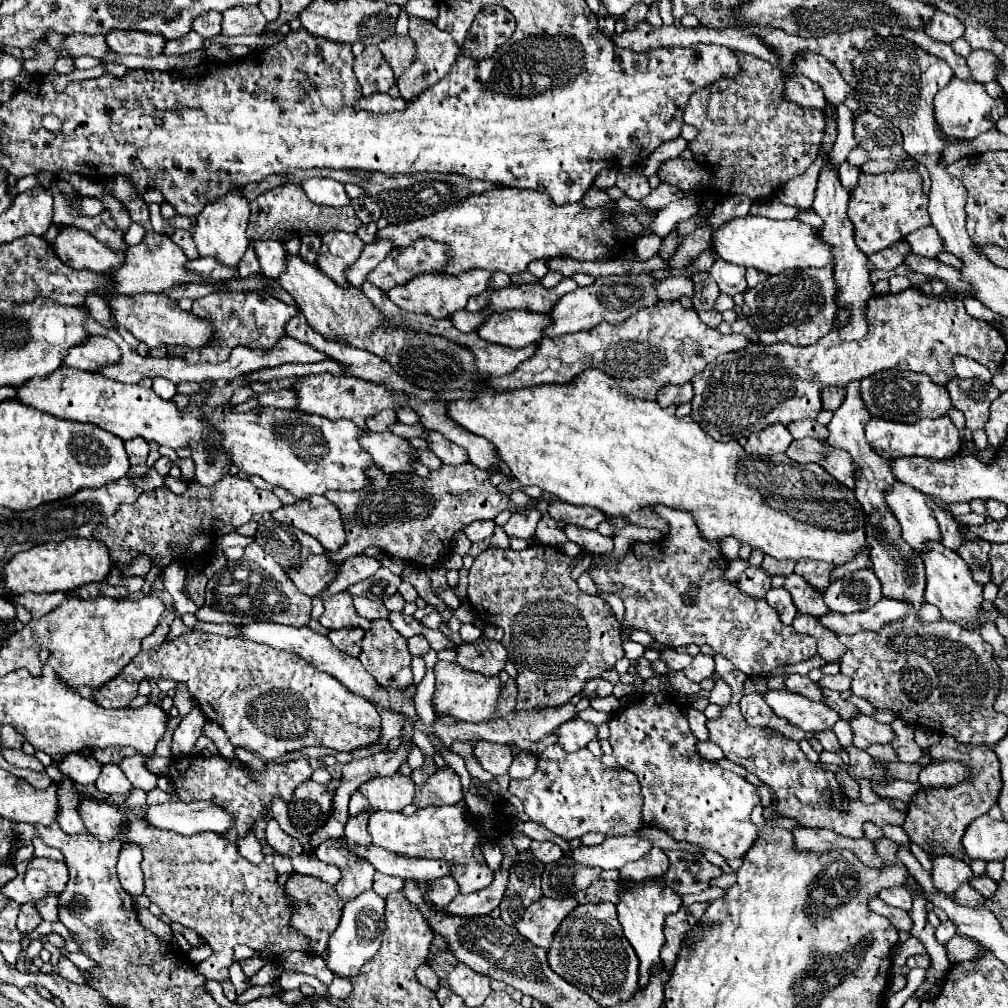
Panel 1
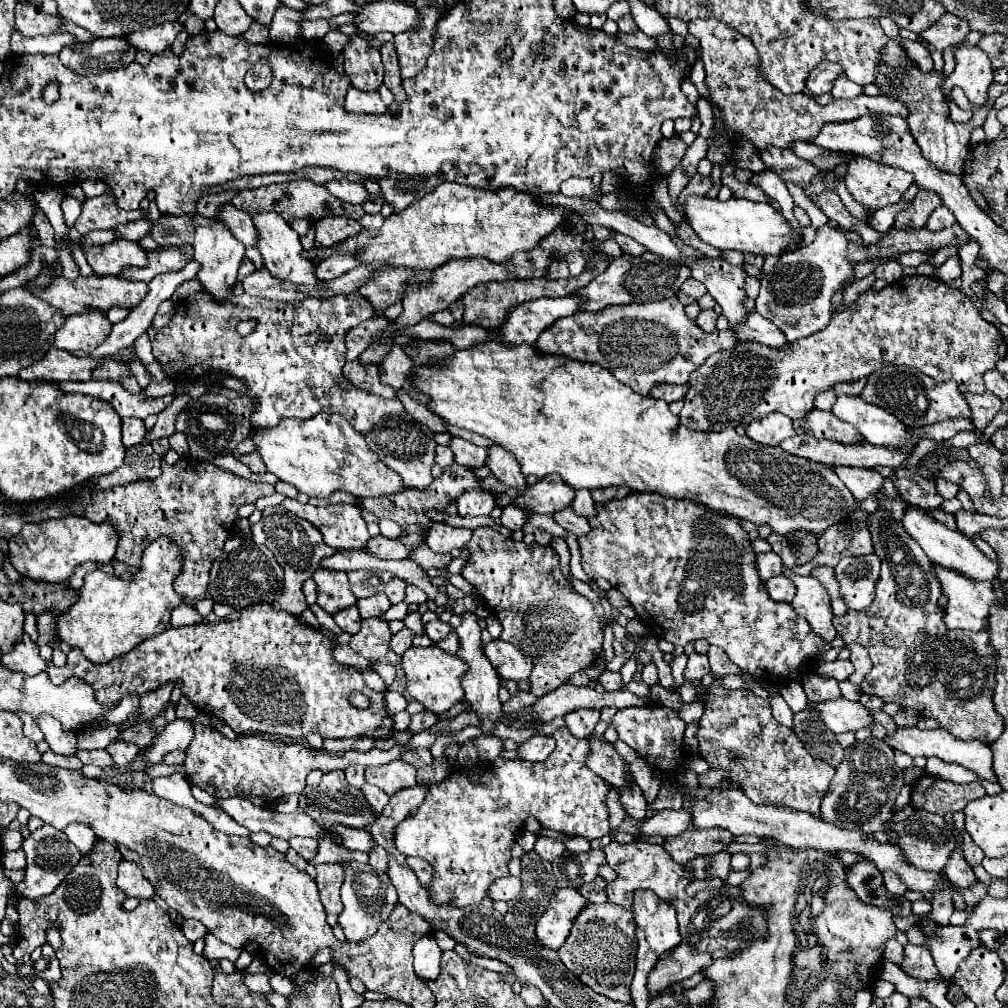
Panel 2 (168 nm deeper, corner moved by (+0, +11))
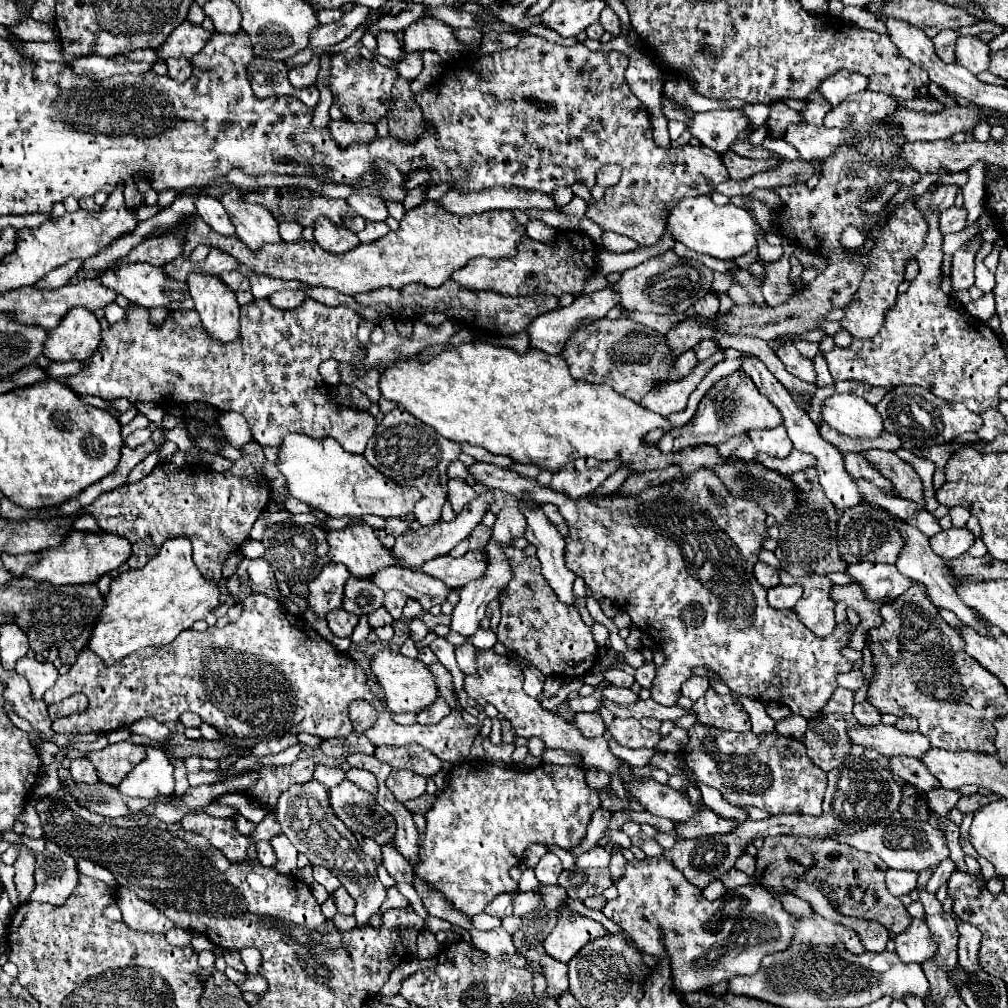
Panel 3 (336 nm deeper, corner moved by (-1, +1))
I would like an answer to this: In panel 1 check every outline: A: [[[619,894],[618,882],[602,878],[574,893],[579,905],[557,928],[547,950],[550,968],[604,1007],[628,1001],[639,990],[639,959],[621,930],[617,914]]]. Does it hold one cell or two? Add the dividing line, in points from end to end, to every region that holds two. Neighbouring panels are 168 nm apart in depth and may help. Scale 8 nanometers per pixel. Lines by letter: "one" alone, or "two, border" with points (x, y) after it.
A: two, border (579, 904), (607, 901), (616, 904)

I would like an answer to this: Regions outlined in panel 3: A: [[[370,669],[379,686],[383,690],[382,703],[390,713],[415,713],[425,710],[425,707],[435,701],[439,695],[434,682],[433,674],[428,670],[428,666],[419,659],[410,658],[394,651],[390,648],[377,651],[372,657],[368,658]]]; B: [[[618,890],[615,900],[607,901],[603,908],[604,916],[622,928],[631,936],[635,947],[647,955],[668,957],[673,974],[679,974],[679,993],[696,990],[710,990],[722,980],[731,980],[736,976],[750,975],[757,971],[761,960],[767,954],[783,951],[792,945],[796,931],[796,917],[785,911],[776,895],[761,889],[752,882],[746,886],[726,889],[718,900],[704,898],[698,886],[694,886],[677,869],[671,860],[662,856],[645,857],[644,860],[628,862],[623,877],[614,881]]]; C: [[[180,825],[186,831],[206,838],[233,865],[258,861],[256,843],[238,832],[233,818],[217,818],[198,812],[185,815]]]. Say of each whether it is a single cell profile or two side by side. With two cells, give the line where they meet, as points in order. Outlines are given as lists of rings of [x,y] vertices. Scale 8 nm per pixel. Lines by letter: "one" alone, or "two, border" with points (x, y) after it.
A: one
B: one
C: one

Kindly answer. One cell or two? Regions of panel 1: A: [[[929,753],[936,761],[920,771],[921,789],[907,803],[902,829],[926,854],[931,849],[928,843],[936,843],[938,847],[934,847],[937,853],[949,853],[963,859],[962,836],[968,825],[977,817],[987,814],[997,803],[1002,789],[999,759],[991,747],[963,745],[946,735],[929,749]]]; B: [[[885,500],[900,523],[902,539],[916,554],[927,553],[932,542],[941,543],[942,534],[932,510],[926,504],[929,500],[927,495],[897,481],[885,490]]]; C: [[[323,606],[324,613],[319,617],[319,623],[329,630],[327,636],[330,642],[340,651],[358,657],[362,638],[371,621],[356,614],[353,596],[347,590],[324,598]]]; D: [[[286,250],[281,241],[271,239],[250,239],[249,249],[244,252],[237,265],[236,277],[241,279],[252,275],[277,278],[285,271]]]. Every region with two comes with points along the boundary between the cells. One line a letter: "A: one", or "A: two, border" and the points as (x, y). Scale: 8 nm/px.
A: two, border (936, 761), (961, 762), (969, 771), (969, 775), (959, 784), (921, 788)
B: one
C: two, border (365, 629), (361, 626), (343, 626), (338, 629), (329, 630)
D: two, border (249, 248), (254, 252), (261, 273)

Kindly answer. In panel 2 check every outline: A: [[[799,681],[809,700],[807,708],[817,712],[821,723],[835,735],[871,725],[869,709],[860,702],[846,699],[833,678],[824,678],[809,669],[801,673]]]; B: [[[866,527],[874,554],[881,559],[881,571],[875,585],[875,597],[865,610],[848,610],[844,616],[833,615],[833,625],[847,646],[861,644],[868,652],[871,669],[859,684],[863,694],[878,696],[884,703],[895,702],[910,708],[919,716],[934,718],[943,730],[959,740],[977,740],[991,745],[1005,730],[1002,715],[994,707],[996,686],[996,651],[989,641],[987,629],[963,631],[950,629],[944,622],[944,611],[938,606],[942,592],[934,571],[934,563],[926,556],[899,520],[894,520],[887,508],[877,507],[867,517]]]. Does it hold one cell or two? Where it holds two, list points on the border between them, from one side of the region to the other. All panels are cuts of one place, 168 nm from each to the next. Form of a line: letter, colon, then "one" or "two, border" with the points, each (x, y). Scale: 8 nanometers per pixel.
A: two, border (842, 696), (825, 699), (809, 701)
B: one

